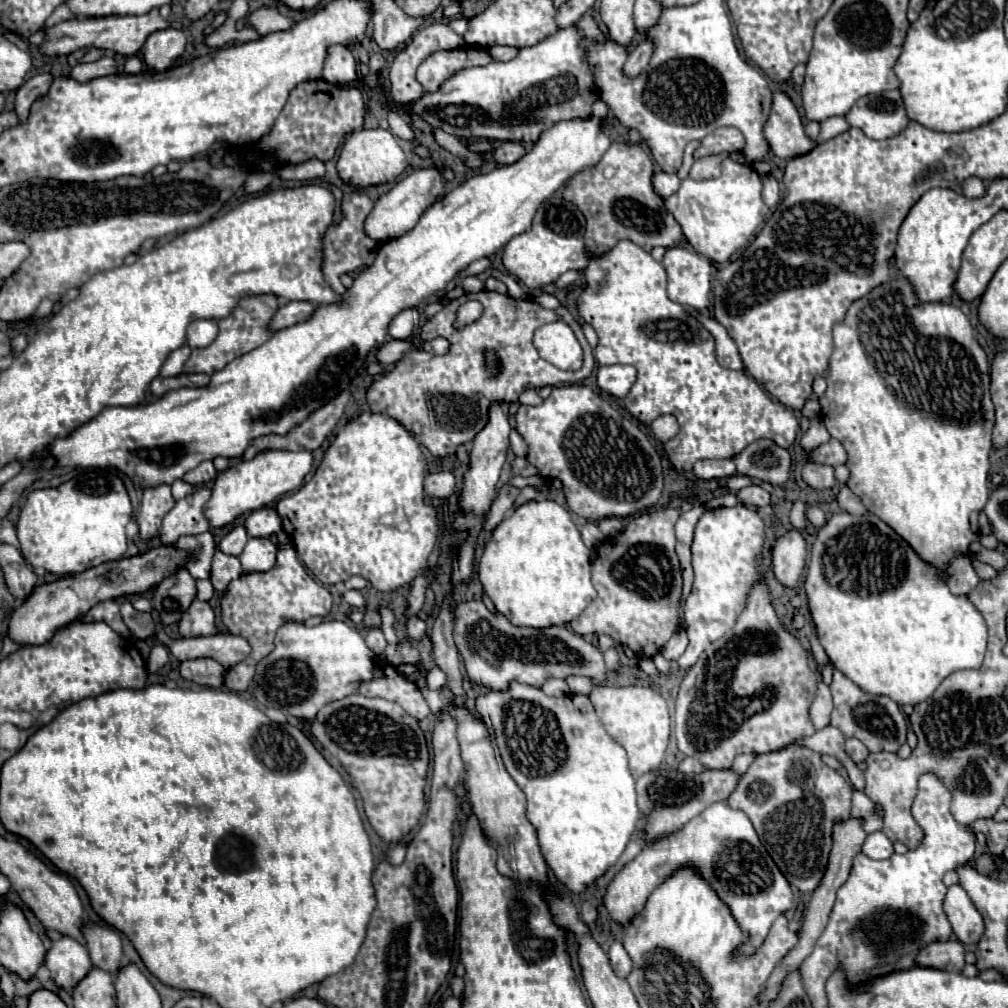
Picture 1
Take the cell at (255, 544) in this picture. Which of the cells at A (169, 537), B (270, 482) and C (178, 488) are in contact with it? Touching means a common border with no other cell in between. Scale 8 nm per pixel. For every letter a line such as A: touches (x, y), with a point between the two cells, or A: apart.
A: apart
B: apart
C: apart

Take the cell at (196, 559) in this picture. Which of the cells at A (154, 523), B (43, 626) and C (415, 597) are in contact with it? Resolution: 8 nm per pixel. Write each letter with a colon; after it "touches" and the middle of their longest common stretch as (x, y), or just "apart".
A: apart
B: touches (184, 552)
C: apart

